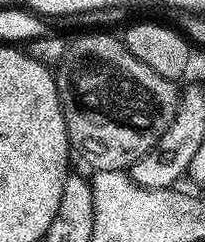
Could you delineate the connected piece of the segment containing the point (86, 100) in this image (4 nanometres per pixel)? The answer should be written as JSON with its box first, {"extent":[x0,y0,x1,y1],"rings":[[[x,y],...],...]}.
{"extent":[55,33,181,171],"rings":[[[83,33],[76,43],[70,44],[63,62],[58,64],[55,84],[59,90],[61,109],[65,117],[67,142],[79,150],[79,155],[95,171],[127,171],[145,153],[157,145],[157,141],[173,125],[178,113],[181,91],[172,80],[153,73],[149,65],[137,61],[124,45],[122,38],[111,35]]]}

